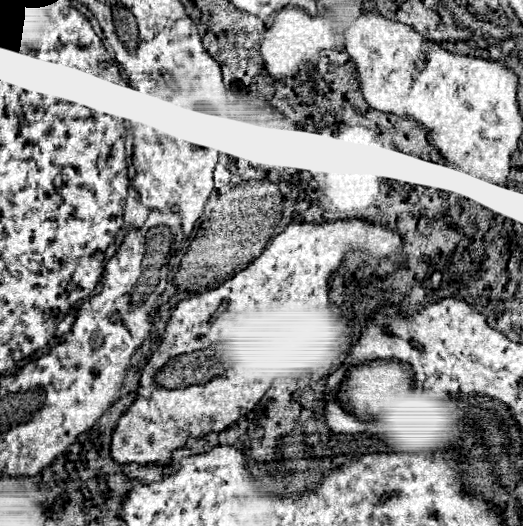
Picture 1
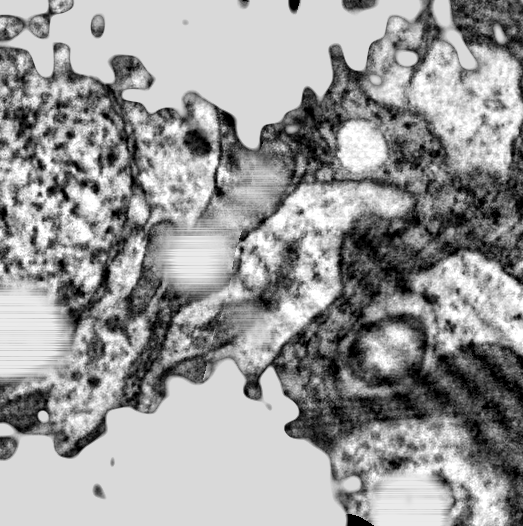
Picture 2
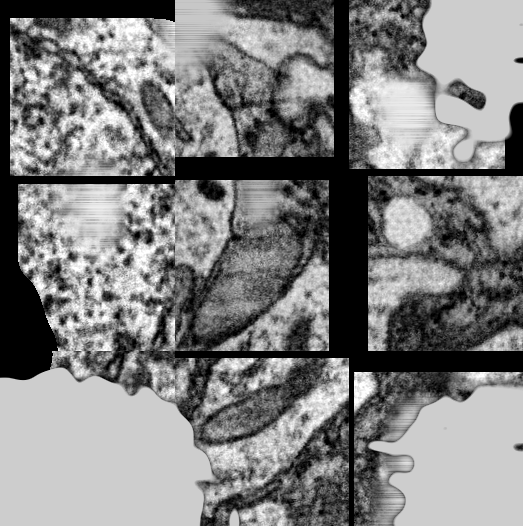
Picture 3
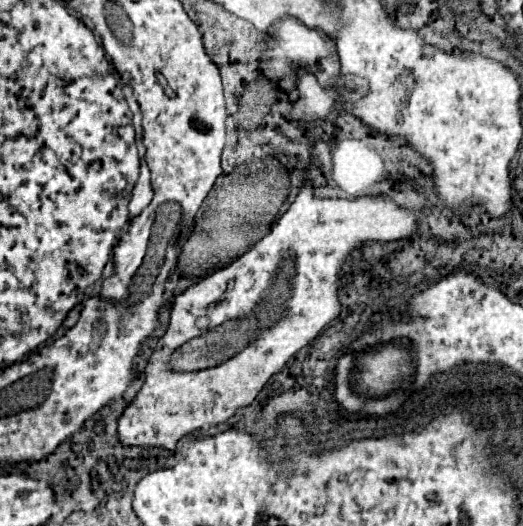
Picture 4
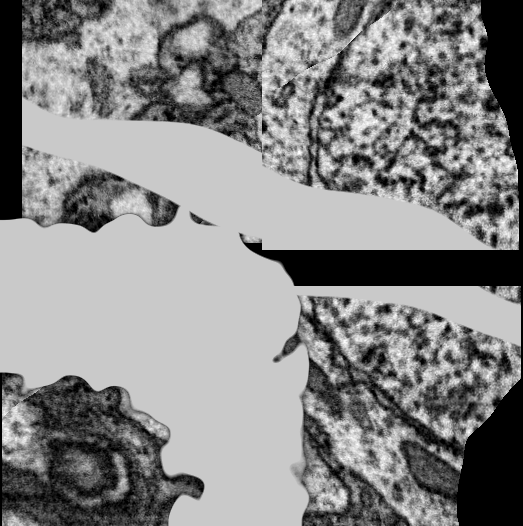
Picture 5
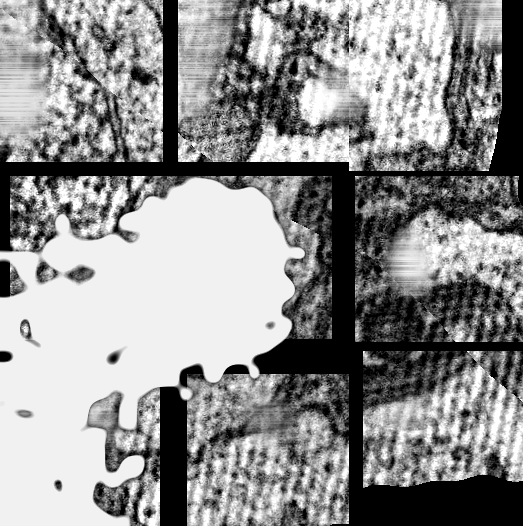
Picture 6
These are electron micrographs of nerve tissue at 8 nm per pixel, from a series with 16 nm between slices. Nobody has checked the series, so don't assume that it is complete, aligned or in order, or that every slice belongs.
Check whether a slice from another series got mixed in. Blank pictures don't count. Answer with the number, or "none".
none

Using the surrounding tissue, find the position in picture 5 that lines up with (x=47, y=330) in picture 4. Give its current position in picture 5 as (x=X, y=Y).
(x=409, y=407)

